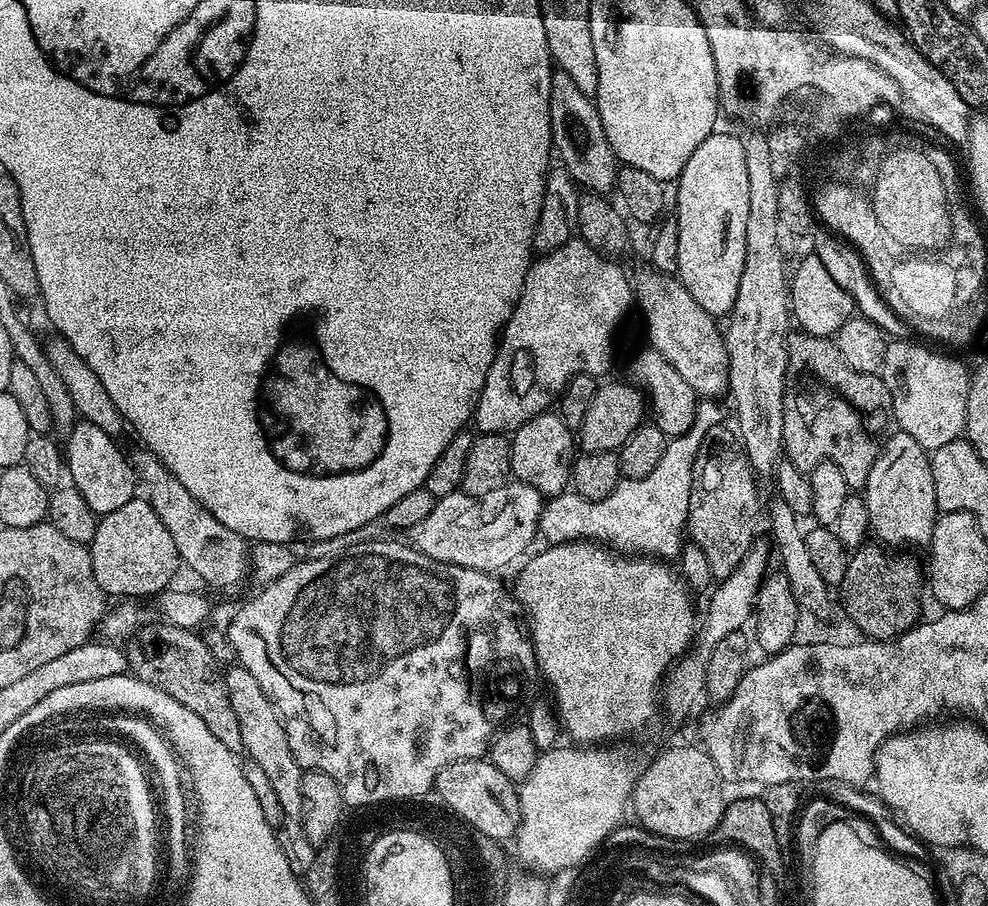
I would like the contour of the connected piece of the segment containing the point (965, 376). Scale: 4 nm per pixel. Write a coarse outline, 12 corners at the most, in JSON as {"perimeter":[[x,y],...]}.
{"perimeter":[[893,339],[891,419],[918,446],[961,439],[969,365]]}

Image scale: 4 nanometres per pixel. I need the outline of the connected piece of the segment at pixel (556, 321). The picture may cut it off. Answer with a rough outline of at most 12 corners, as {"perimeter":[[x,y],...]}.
{"perimeter":[[581,238],[529,263],[476,403],[511,434],[603,377],[634,288]]}

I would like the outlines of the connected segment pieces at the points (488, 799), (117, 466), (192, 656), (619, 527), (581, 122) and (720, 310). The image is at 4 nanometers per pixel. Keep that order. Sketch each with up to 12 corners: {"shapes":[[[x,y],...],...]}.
{"shapes":[[[487,758],[438,774],[439,793],[489,841],[520,825],[517,785]],[[88,420],[62,448],[71,487],[97,517],[138,492],[117,437]],[[165,622],[127,641],[131,671],[243,753],[225,673],[199,631]],[[715,399],[658,466],[601,500],[565,490],[540,514],[549,545],[591,540],[665,562],[686,540],[692,467],[725,419]],[[551,76],[553,147],[577,185],[615,187],[595,101]],[[713,131],[675,181],[678,279],[712,317],[746,262],[742,142]]]}

